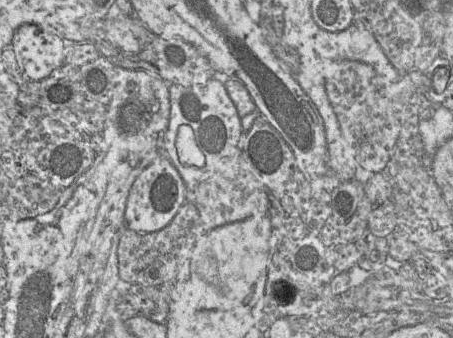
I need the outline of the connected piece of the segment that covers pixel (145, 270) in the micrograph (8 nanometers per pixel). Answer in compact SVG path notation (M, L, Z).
M185 201L171 222L159 231L138 233L126 227L117 249L121 284L160 286L166 282L175 283L184 261L189 261L193 252L200 225L198 208Z

